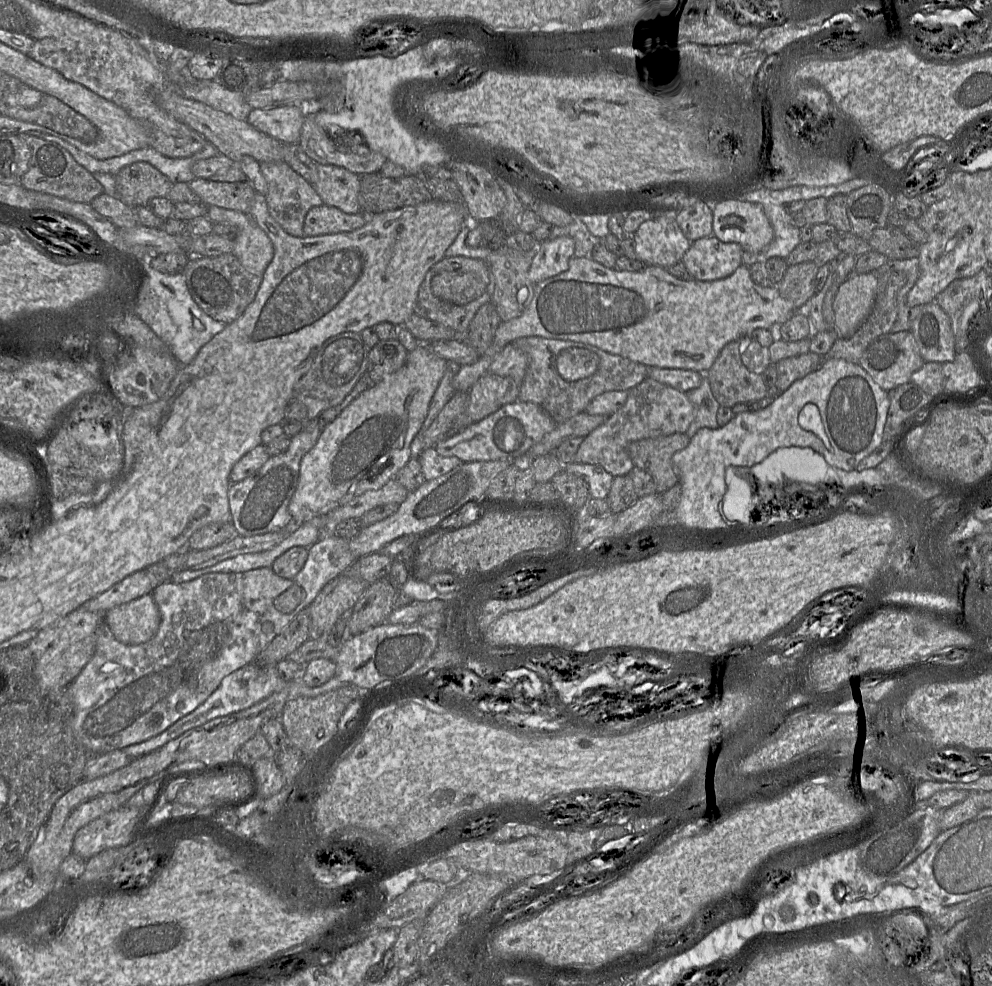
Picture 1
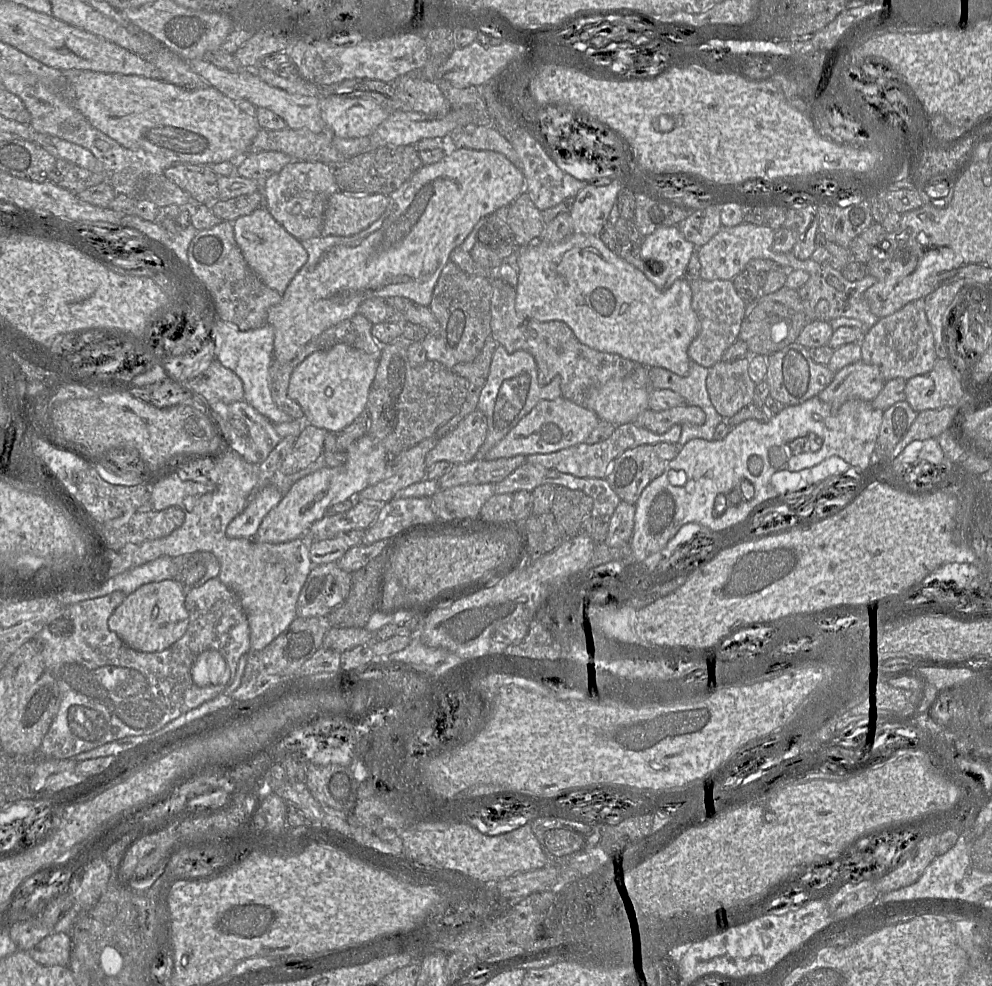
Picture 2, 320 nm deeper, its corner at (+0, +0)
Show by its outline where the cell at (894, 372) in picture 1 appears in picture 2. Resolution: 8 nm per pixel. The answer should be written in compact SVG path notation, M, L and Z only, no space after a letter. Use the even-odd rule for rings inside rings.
M861 360L836 372L833 381L818 397L831 407L840 407L852 399L872 402L884 385L885 380L879 368Z

